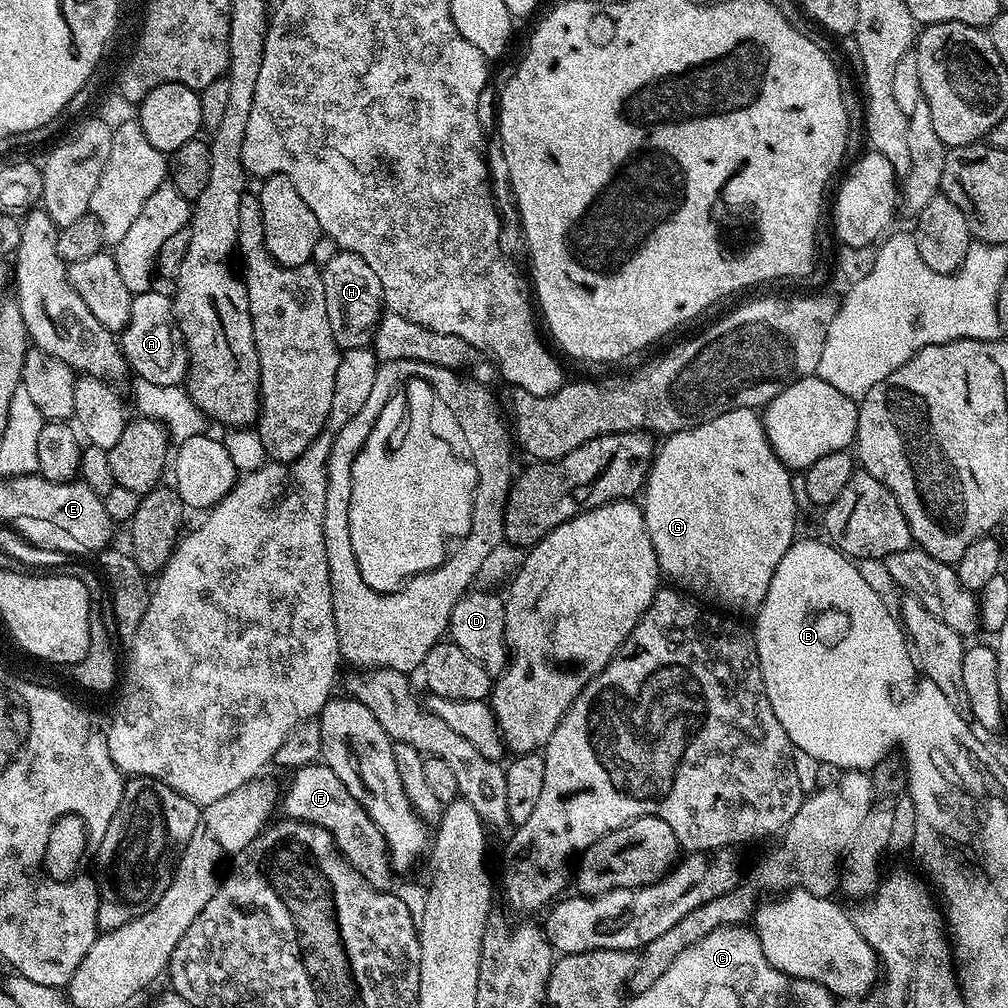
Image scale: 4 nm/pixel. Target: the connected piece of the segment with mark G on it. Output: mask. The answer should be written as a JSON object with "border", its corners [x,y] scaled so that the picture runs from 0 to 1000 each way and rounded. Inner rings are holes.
{"border":[[[733,405],[732,407],[724,407],[720,411],[716,411],[715,413],[713,413],[712,415],[708,415],[704,419],[700,419],[696,423],[688,423],[685,427],[677,427],[676,429],[667,430],[666,433],[662,434],[662,436],[658,438],[659,448],[652,447],[650,449],[649,455],[647,457],[647,465],[643,467],[642,477],[637,485],[637,493],[639,492],[639,496],[637,495],[637,503],[639,505],[639,517],[641,518],[641,526],[645,530],[645,538],[649,542],[649,550],[651,551],[651,553],[653,554],[653,558],[655,559],[656,568],[658,568],[658,570],[662,572],[662,574],[664,571],[664,573],[668,575],[664,576],[666,576],[666,578],[670,580],[672,584],[678,585],[680,588],[682,588],[684,592],[689,593],[691,596],[697,597],[699,600],[705,601],[707,604],[717,605],[722,609],[730,609],[726,607],[743,607],[743,609],[749,609],[753,607],[754,602],[756,601],[756,597],[760,593],[760,585],[764,585],[764,573],[768,573],[768,565],[772,562],[772,558],[776,558],[776,550],[780,550],[780,546],[788,539],[792,532],[792,529],[790,529],[790,512],[792,512],[792,505],[789,500],[787,483],[785,481],[787,469],[768,450],[768,446],[766,445],[766,443],[764,442],[764,438],[762,438],[760,427],[758,426],[757,416],[750,415],[750,417],[746,417],[746,413],[748,413],[747,406]]]}

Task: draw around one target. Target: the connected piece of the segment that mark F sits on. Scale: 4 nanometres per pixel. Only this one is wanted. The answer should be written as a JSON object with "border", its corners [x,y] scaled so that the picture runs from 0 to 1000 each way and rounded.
{"border":[[[321,757],[305,758],[303,762],[295,762],[289,767],[290,775],[286,783],[280,786],[280,806],[287,813],[303,813],[306,817],[317,819],[331,831],[333,842],[344,853],[355,867],[371,883],[384,885],[390,880],[391,866],[385,853],[385,840],[379,831],[379,823],[371,819],[367,808],[359,804],[359,800],[339,780],[335,768],[327,764]]]}

